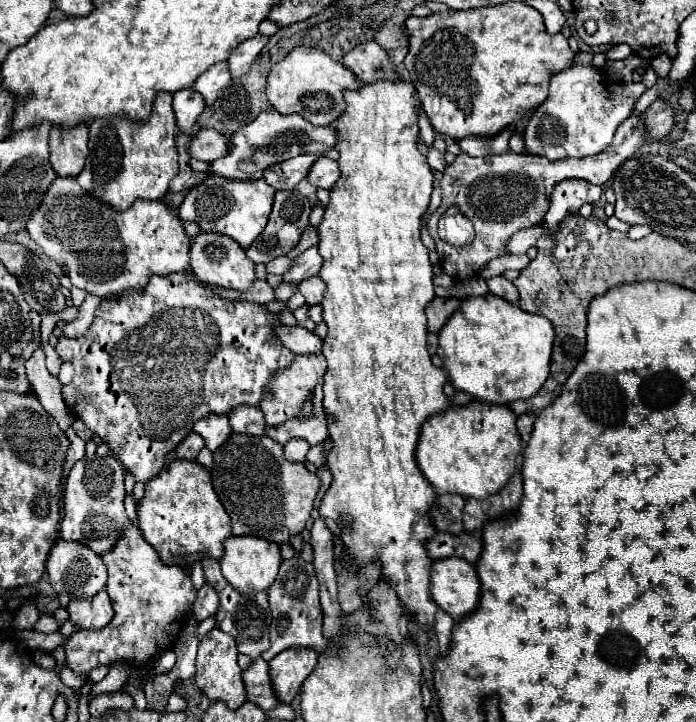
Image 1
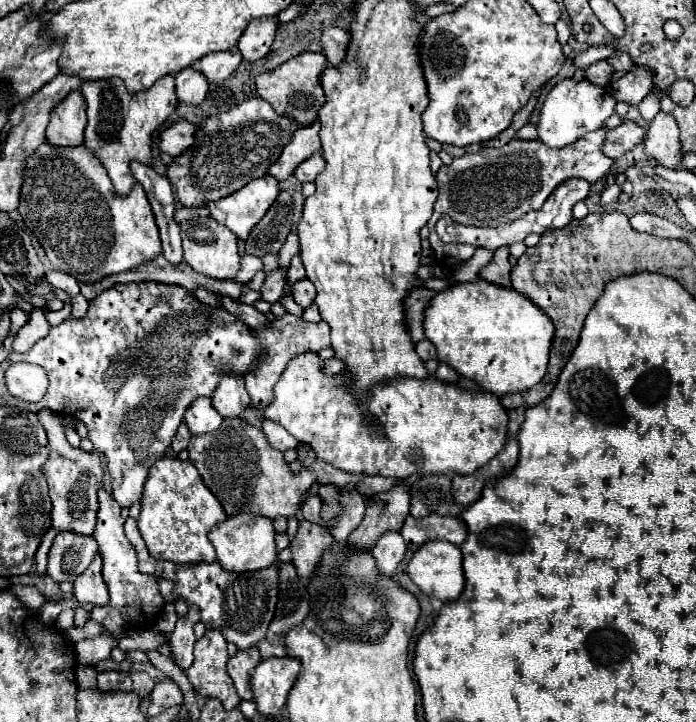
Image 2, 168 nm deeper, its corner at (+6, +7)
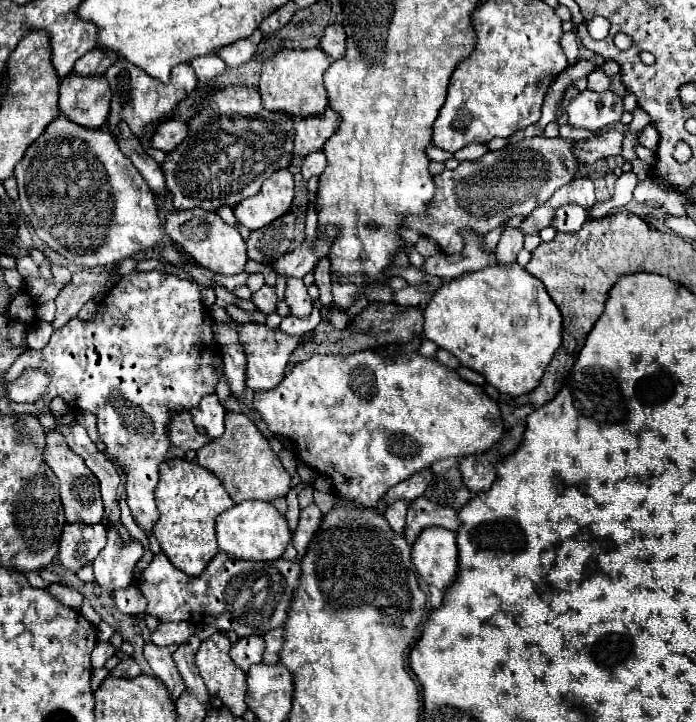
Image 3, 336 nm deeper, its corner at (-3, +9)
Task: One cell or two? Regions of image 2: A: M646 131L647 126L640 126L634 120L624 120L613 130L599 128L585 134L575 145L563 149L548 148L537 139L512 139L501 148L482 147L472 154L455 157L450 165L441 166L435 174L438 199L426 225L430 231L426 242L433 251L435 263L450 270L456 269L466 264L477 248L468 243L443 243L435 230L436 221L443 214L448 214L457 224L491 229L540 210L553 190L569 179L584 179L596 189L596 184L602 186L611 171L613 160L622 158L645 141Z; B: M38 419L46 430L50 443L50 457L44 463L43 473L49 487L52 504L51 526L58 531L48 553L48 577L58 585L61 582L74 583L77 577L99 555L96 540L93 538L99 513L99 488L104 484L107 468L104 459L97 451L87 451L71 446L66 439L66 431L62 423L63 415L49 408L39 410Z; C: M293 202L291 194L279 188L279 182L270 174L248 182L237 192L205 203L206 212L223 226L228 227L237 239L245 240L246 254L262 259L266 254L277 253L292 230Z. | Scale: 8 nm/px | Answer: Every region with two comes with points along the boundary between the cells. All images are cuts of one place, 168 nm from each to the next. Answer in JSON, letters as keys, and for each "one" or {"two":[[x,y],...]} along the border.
{"A":{"two":[[611,130],[606,135],[602,148],[612,160]]},"B":{"two":[[58,531],[76,531],[92,537]]},"C":{"two":[[281,190],[258,223],[250,231],[246,240]]}}

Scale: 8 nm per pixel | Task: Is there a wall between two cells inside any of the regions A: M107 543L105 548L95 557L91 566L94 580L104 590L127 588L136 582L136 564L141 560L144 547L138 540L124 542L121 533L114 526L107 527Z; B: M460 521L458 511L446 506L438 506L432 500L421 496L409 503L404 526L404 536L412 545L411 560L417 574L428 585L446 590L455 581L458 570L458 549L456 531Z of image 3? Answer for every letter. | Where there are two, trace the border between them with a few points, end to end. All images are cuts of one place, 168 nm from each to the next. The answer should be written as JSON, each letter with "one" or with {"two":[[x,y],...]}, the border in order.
{"A":"one","B":{"two":[[455,532],[446,527],[429,526],[416,538],[412,545]]}}

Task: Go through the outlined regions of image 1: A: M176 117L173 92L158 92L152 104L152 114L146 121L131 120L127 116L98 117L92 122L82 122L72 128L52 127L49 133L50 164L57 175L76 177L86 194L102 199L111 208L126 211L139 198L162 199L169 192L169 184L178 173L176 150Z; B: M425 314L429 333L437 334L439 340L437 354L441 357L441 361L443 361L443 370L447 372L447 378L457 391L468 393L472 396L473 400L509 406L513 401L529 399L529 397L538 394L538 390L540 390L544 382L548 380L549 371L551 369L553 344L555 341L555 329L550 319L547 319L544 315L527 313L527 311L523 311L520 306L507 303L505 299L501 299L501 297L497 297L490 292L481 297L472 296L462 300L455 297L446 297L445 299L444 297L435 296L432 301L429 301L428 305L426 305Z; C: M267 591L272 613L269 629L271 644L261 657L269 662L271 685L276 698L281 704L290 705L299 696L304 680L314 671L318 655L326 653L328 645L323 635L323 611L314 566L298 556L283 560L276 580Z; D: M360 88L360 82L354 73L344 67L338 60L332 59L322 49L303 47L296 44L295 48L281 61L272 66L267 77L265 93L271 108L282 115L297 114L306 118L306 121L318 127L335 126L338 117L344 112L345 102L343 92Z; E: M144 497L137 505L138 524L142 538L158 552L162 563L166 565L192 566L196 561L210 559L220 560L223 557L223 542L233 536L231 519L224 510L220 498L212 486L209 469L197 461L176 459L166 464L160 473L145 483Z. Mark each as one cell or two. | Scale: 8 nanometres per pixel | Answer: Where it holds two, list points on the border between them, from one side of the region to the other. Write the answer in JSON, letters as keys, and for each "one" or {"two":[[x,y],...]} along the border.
{"A":{"two":[[88,123],[88,153],[83,167],[76,176]]},"B":{"two":[[461,300],[459,306],[437,333]]},"C":{"two":[[318,654],[312,648],[293,647],[278,653],[269,662]]},"D":"one","E":"one"}

